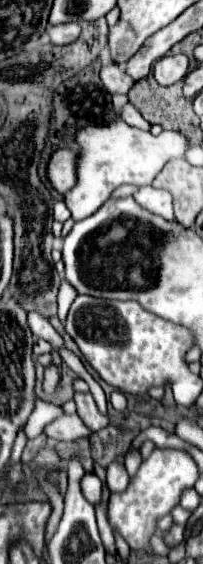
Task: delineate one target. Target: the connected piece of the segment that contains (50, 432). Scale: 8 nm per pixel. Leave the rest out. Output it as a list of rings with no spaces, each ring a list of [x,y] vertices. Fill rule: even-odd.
[[[78,414],[72,416],[58,416],[46,426],[46,436],[62,442],[76,442],[84,436],[88,436],[88,428],[80,420]]]

